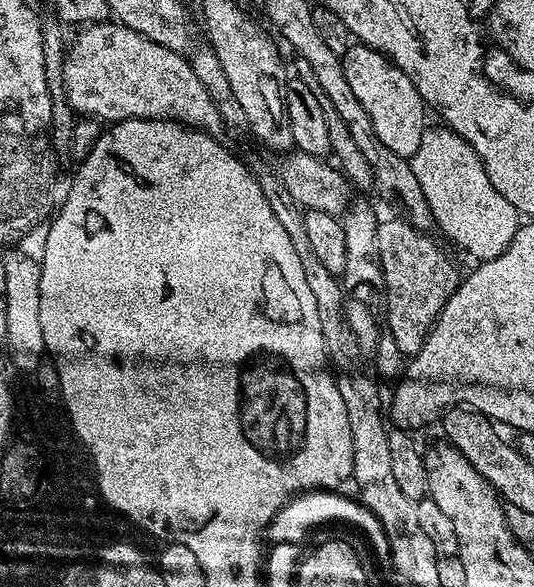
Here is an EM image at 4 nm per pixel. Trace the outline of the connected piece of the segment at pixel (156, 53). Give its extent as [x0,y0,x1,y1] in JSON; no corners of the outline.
[61,20,223,135]

